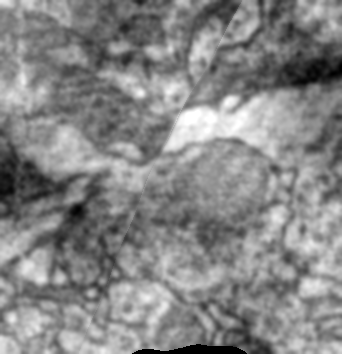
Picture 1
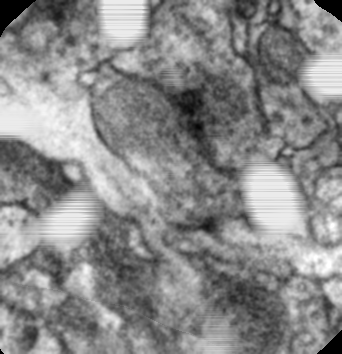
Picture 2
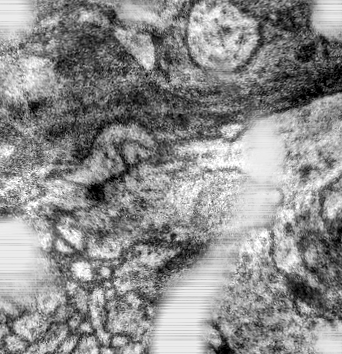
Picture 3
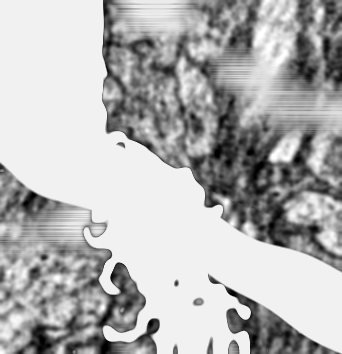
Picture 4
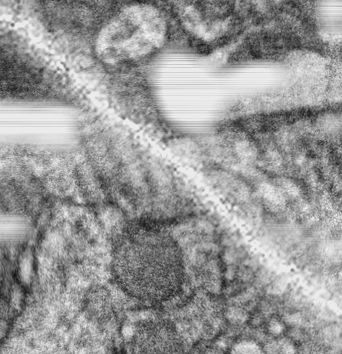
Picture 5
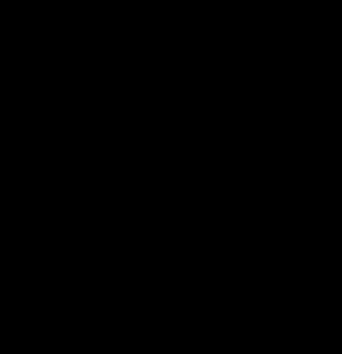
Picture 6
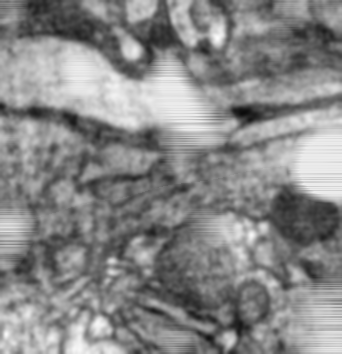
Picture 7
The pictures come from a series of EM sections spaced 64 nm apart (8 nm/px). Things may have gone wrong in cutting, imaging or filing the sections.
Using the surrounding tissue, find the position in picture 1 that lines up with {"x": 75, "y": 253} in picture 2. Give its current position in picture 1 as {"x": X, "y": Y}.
{"x": 159, "y": 94}

